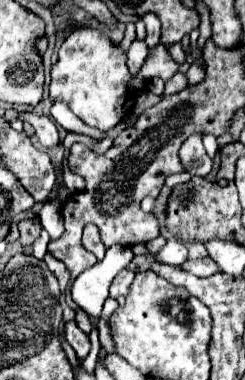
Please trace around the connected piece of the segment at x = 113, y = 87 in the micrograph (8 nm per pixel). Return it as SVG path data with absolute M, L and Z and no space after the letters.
M75 28L59 48L59 62L53 64L49 94L53 102L65 102L75 116L85 124L107 132L117 126L133 110L135 100L145 92L143 88L151 78L171 80L177 72L177 64L171 58L167 48L159 43L147 57L145 66L135 78L129 74L125 64L125 52L119 46L113 46L99 30L93 28Z

